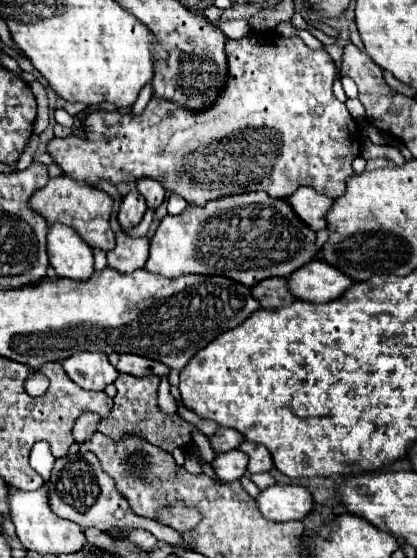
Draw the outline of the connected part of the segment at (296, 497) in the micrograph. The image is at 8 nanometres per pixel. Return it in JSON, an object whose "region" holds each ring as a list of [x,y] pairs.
{"region":[[[273,484],[257,498],[257,506],[267,520],[287,522],[303,520],[313,512],[313,496],[307,488],[295,484]]]}

